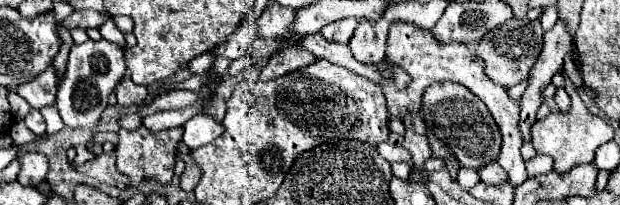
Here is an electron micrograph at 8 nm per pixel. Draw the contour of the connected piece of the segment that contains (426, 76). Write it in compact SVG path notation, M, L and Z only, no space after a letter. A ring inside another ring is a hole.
M393 22L391 30L389 30L389 40L387 40L385 68L381 74L383 74L383 80L379 82L379 86L383 90L389 116L395 116L395 118L421 114L423 94L435 82L457 82L457 84L465 86L467 90L471 90L489 108L489 112L493 114L493 118L503 134L503 150L499 154L499 166L509 174L511 186L519 186L527 180L525 162L521 158L523 138L519 132L519 100L513 100L505 86L499 86L491 78L487 78L483 60L477 54L473 54L467 44L459 44L459 42L439 44L431 30L423 30L423 28L407 24L407 22ZM391 66L399 66L411 76L411 82L407 88L401 88L401 90L395 88L395 80L391 76Z

